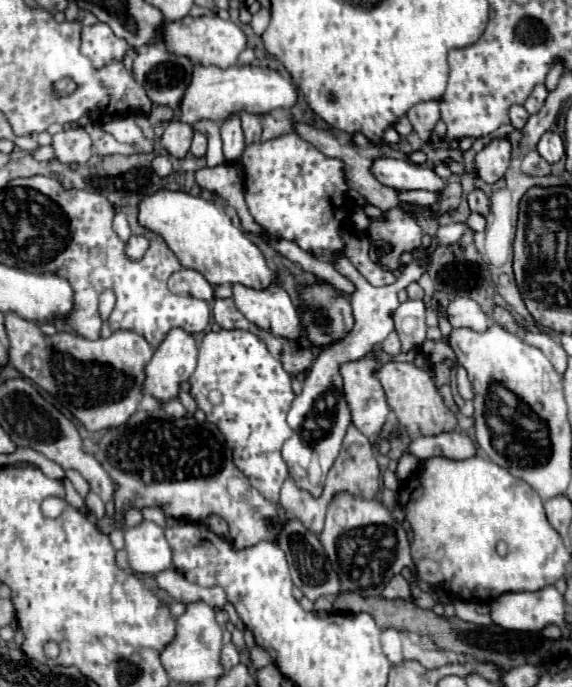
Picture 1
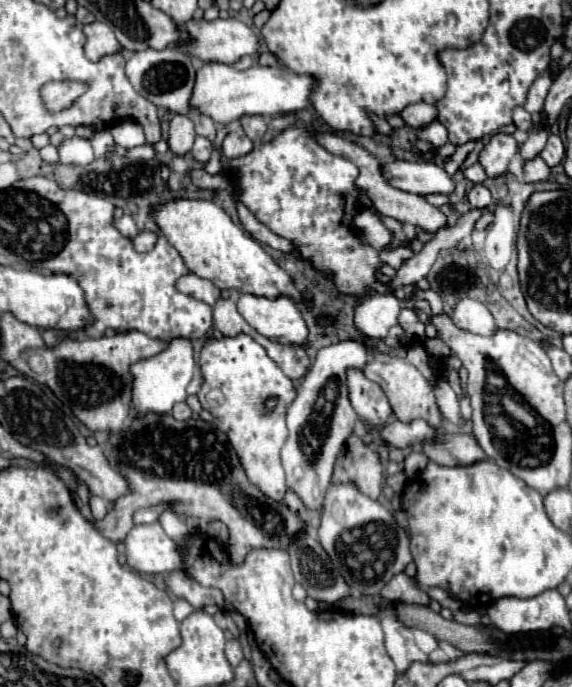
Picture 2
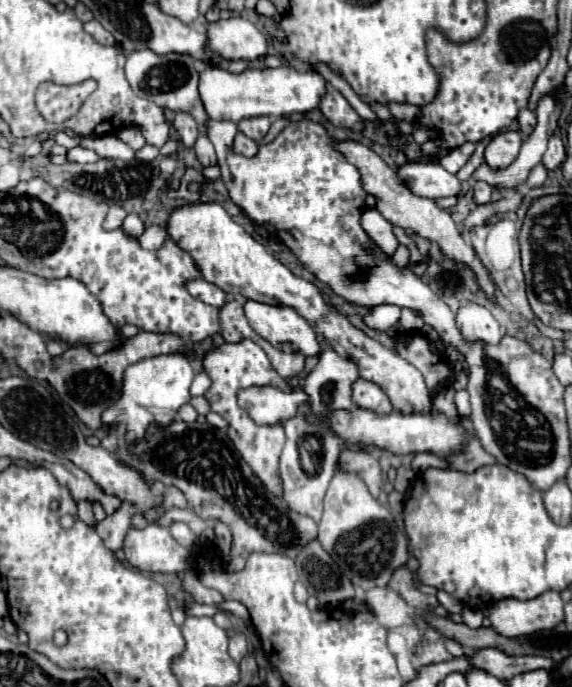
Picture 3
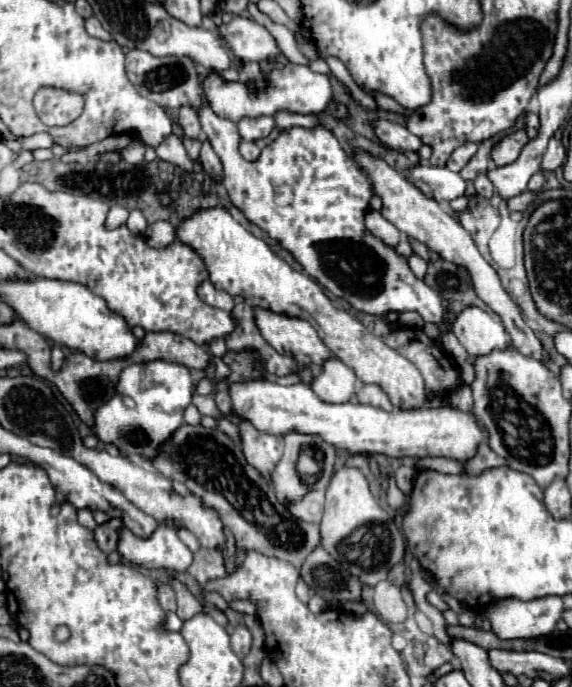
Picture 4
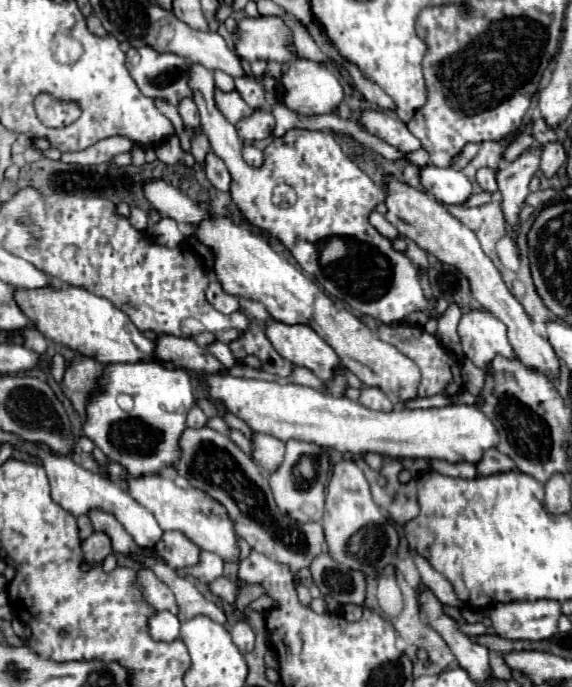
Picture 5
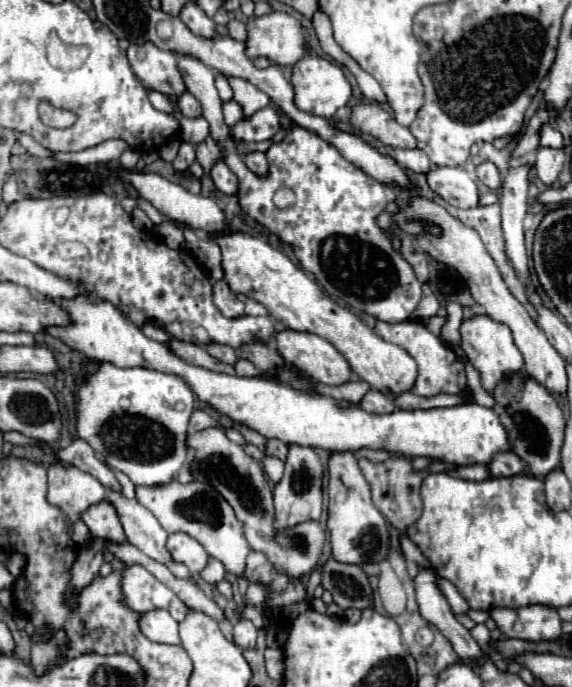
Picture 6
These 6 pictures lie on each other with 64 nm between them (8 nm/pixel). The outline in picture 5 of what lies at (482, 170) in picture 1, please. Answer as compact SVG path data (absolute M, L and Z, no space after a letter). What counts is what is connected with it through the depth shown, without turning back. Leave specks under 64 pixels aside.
M528 126L524 134L518 134L518 136L508 144L508 148L504 150L504 160L508 160L508 162L516 160L516 158L518 158L524 150L528 150L530 146L532 146L532 136L530 136L530 126Z

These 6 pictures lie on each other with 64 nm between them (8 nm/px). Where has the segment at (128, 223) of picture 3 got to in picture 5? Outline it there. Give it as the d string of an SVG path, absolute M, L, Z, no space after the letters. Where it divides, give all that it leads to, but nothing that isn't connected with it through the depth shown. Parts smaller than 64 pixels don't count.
M132 208L128 220L130 220L130 224L132 224L136 230L140 230L140 232L144 232L144 230L148 228L148 216L146 216L146 212L142 212L140 208Z

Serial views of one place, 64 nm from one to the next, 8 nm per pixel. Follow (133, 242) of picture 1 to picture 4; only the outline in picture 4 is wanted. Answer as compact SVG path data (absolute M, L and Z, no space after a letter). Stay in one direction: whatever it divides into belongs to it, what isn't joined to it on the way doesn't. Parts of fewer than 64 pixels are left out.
M154 222L148 226L146 244L152 248L164 248L174 242L174 224L172 222Z

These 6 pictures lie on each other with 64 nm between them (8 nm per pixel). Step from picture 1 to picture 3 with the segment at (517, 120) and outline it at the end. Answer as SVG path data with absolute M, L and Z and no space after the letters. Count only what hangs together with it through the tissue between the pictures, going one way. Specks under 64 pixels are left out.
M522 108L522 110L518 112L518 122L520 122L520 130L528 136L528 134L534 130L534 126L536 126L536 116L534 116L532 110Z

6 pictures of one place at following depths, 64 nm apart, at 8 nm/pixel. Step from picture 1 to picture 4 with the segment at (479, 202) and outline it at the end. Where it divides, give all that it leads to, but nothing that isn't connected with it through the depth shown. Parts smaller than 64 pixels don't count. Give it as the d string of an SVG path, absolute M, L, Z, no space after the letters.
M478 174L478 178L474 180L474 188L476 188L476 196L484 198L484 200L490 200L492 194L494 194L494 186L486 178L486 174Z

